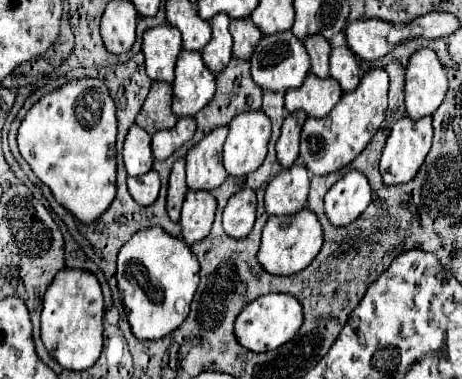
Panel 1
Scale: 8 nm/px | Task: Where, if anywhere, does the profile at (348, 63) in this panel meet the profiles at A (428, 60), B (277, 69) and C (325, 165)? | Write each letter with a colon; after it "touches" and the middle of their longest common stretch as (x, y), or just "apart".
A: apart
B: apart
C: touches (357, 84)

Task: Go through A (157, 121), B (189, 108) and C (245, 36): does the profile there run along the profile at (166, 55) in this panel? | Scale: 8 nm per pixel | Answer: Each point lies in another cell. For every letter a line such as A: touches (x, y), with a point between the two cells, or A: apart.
A: touches (163, 81)
B: touches (176, 65)
C: apart

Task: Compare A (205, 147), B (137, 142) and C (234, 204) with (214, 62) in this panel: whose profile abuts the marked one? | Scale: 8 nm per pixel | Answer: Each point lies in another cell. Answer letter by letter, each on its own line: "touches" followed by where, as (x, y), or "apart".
A: apart
B: apart
C: apart

